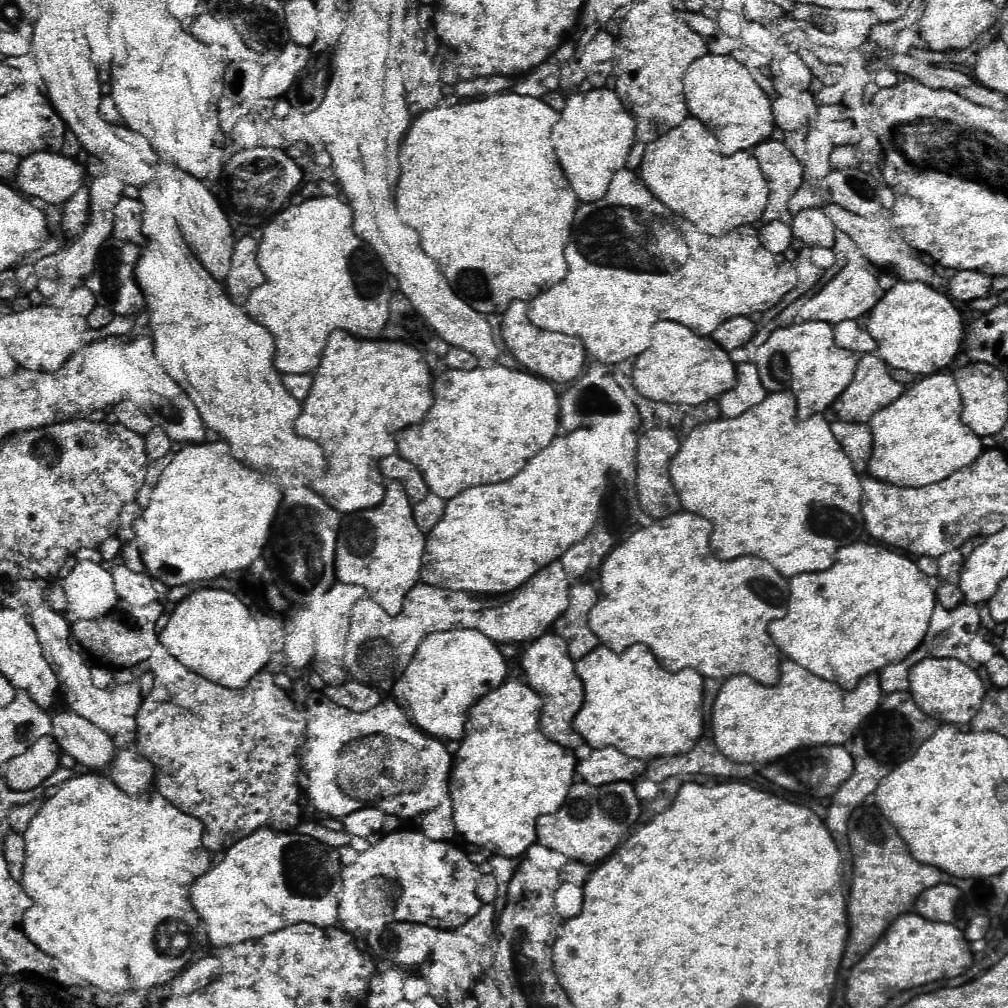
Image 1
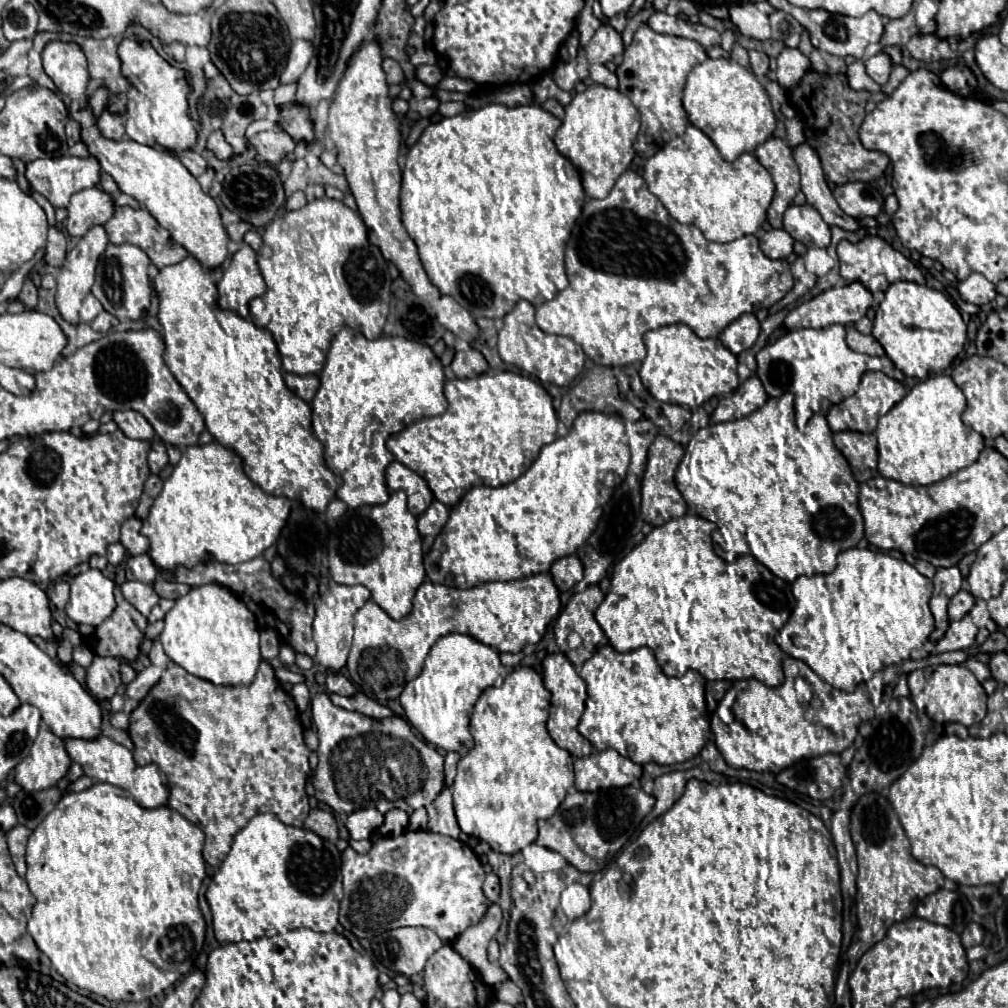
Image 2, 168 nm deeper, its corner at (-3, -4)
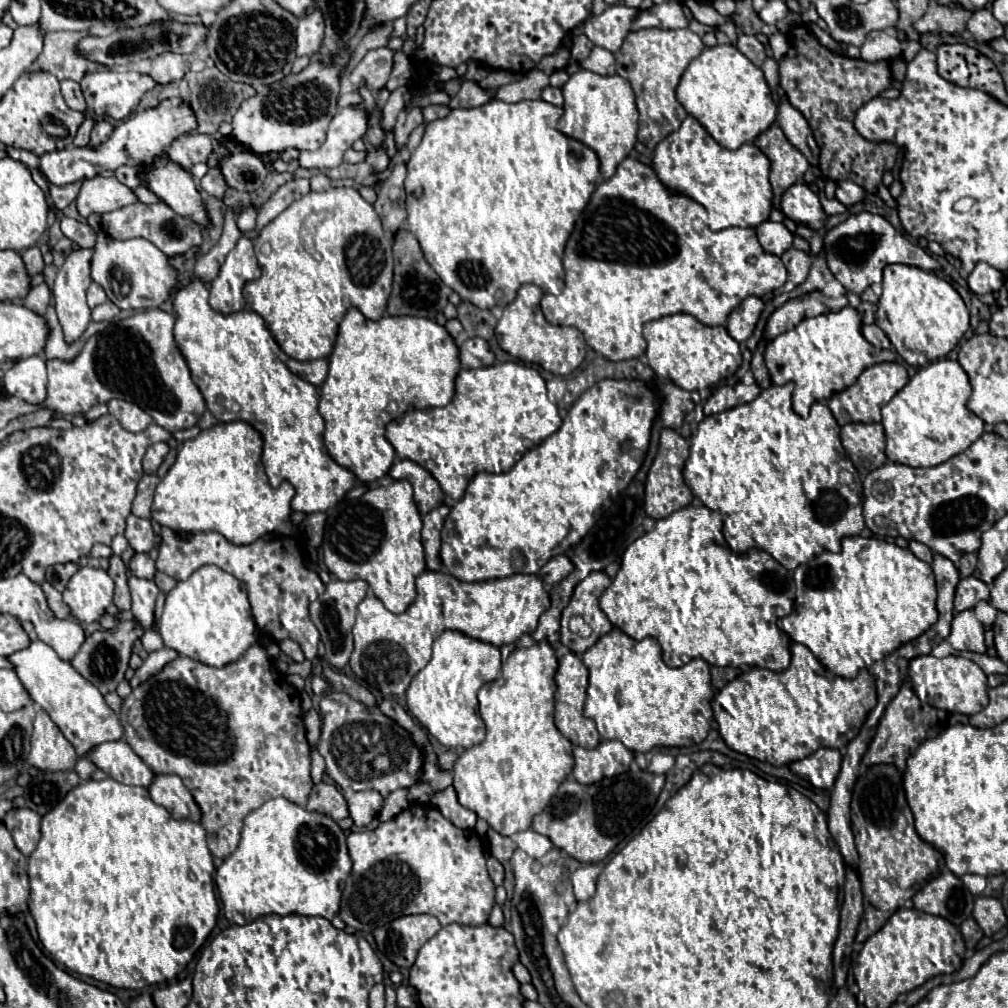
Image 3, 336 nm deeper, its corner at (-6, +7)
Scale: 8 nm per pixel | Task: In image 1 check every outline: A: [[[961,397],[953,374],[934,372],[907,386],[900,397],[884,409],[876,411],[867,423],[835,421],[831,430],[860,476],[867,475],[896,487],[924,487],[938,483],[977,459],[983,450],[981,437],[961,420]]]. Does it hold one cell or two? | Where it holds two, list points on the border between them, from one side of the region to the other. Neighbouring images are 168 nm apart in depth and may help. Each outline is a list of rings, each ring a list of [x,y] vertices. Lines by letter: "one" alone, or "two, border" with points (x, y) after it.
A: two, border (867, 423), (867, 427), (871, 432), (872, 446), (866, 463), (866, 474)

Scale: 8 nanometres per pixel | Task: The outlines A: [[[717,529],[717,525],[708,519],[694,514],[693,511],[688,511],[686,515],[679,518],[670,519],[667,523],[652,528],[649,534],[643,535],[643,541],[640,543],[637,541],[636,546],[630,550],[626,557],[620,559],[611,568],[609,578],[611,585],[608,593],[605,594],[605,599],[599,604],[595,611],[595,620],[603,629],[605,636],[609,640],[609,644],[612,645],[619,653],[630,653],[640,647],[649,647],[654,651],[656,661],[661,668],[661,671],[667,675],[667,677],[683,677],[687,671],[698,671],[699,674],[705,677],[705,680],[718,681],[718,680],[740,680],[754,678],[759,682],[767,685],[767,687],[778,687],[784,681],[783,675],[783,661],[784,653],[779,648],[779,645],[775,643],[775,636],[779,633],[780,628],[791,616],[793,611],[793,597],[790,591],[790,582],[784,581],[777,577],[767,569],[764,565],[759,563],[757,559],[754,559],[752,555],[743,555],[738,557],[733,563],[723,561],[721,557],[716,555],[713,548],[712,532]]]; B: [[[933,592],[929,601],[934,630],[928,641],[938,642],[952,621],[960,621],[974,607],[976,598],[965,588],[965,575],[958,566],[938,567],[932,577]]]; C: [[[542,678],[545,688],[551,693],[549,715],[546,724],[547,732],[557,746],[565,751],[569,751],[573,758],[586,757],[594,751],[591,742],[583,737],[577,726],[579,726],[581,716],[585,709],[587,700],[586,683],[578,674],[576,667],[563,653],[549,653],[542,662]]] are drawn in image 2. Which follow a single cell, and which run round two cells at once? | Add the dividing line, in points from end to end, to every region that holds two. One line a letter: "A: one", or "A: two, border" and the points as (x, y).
A: one
B: two, border (964, 587), (948, 600), (947, 617), (950, 621)
C: one

